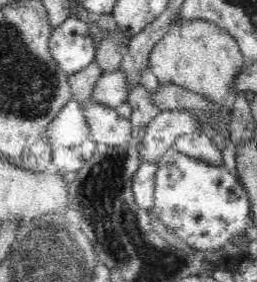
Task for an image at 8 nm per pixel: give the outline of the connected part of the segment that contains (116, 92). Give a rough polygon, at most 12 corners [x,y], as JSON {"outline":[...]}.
{"outline":[[121,69],[104,72],[93,100],[117,109],[127,101],[129,81]]}

